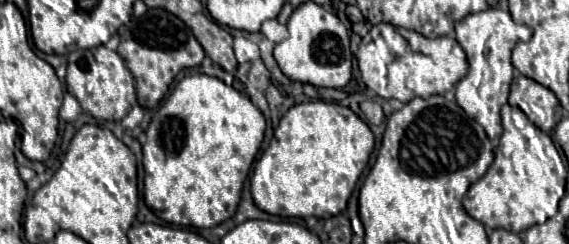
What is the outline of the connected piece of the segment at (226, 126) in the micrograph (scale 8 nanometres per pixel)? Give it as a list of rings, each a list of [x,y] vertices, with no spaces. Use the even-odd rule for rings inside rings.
[[[189,75],[181,79],[171,95],[153,113],[145,131],[147,143],[143,145],[145,167],[145,203],[167,223],[183,227],[215,227],[235,215],[243,181],[249,175],[253,159],[263,143],[265,117],[249,101],[247,95],[235,87],[225,85],[217,77]]]

